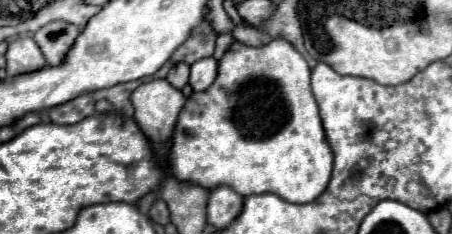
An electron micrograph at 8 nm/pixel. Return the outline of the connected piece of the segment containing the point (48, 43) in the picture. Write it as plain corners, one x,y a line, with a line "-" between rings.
50,21
48,25
36,31
34,41
42,49
46,63
56,67
64,63
66,53
70,51
78,35
80,35
80,29
76,25
66,23
66,21

